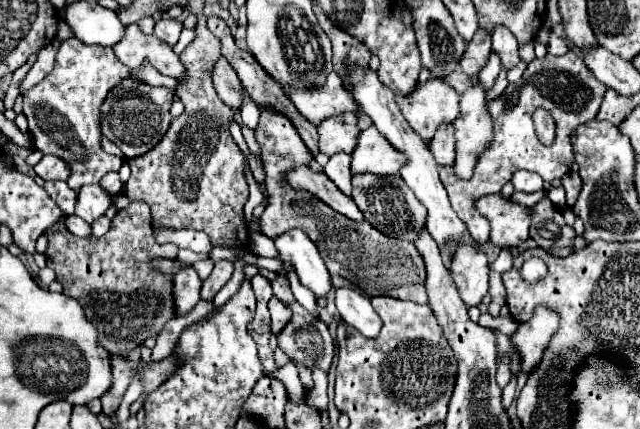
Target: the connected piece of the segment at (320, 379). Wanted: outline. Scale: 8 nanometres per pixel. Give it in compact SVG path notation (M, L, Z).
M314 371L314 387L308 391L306 395L306 403L310 403L312 407L316 407L320 413L328 407L328 395L326 395L326 385L328 385L328 377L322 371Z

